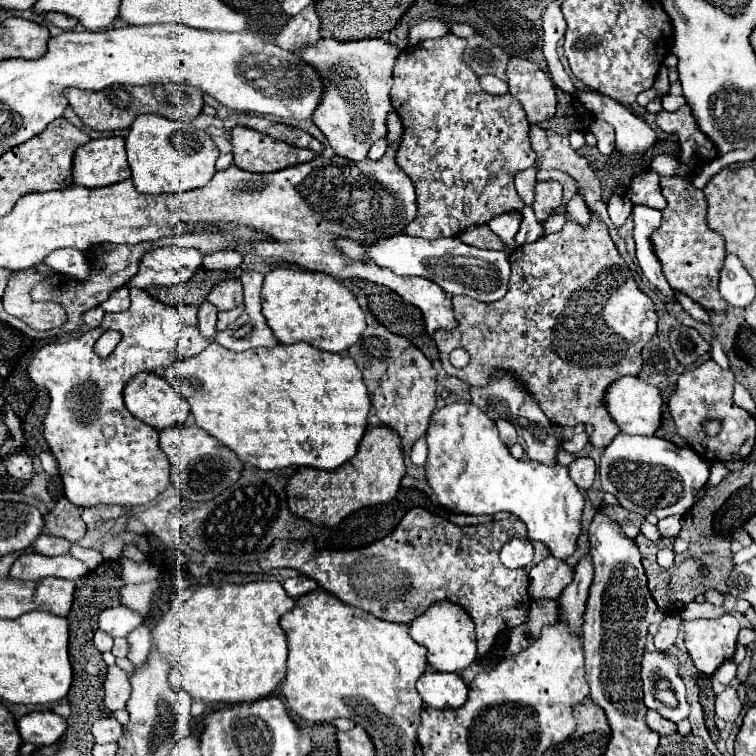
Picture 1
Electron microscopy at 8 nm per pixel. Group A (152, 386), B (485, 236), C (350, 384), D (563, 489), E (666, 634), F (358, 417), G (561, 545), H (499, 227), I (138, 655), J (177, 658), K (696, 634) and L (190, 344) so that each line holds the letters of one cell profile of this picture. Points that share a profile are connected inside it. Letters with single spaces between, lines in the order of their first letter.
A
B
C F
D G
E
H
I
J
K
L

